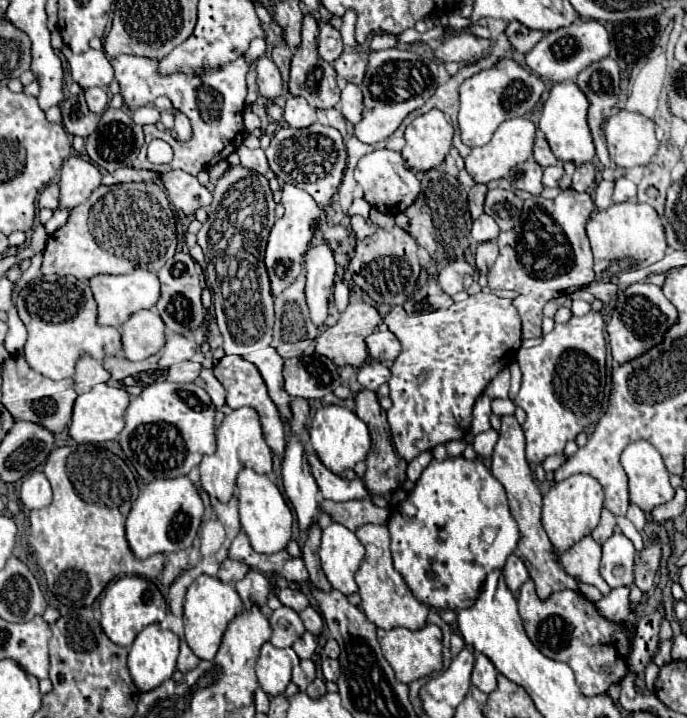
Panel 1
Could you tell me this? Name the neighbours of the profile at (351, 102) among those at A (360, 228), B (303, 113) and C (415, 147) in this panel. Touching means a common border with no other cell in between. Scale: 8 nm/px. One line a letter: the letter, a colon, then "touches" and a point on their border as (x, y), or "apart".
A: apart
B: apart
C: apart

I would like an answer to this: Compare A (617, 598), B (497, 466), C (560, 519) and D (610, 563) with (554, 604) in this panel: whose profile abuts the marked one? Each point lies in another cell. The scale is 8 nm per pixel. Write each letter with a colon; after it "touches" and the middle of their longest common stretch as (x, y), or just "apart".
A: touches (606, 617)
B: touches (550, 593)
C: apart
D: apart

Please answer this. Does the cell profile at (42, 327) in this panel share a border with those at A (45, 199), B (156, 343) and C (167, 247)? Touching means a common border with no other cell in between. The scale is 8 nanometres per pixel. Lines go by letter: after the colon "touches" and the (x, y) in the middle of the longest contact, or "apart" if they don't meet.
A: apart
B: touches (121, 342)
C: touches (65, 275)

